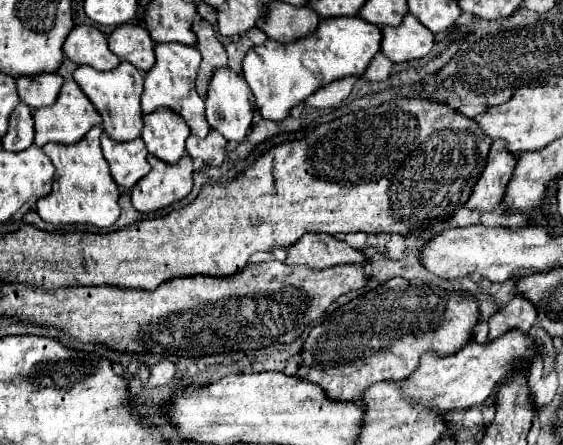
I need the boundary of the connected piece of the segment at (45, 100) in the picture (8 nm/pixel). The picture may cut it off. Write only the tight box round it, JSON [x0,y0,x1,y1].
[16,74,64,110]

